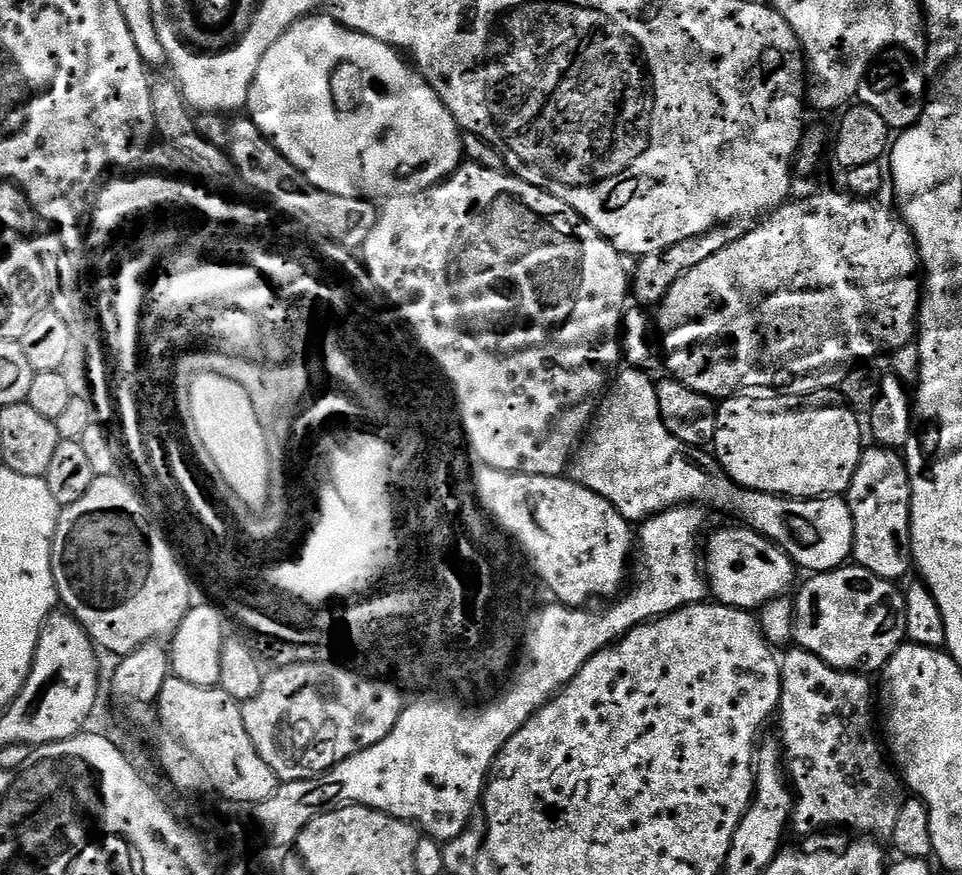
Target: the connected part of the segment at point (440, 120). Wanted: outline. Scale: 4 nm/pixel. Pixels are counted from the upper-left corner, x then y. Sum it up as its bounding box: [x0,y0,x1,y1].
[246,14,464,202]

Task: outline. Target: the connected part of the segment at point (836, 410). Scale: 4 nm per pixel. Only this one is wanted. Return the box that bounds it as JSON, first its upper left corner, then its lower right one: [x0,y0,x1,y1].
[714,394,862,500]

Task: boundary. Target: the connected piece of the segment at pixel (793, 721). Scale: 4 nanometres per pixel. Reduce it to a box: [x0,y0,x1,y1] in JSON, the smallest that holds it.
[778,646,906,838]

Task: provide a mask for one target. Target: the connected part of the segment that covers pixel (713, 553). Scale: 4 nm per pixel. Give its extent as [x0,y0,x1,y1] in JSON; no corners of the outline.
[702,526,798,610]

